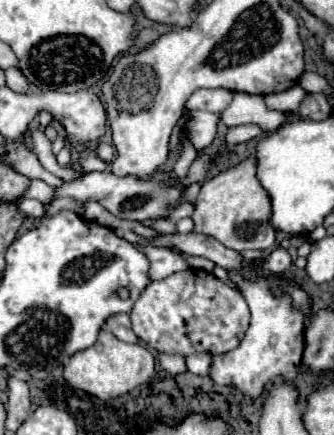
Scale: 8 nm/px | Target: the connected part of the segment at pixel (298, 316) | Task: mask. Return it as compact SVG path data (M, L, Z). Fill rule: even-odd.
M233 272L229 276L235 280L243 298L249 304L251 324L245 332L243 342L233 352L213 356L211 378L215 380L215 384L237 388L247 398L257 400L269 384L275 384L281 380L293 380L297 376L297 368L301 364L301 354L305 346L303 314L291 306L291 300L287 296L275 298L271 294L269 282L263 282L263 280L249 282Z

